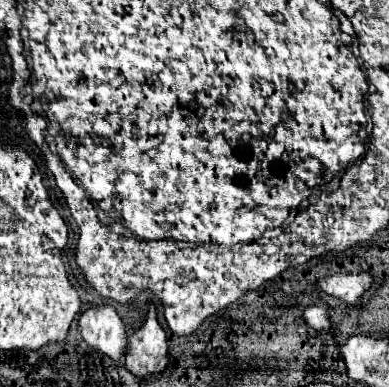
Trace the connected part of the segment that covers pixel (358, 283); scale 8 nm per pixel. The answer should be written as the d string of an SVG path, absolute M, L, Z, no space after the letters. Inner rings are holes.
M334 274L318 280L318 286L332 296L338 296L340 300L354 304L364 290L368 290L372 284L372 278L368 274Z

